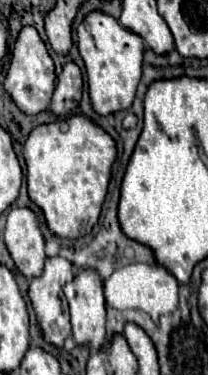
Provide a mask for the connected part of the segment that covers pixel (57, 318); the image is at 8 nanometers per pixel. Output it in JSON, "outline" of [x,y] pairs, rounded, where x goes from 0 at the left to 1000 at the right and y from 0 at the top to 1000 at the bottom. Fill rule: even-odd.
{"outline":[[[264,683],[216,693],[216,720],[188,741],[159,741],[139,757],[139,800],[178,837],[178,859],[207,891],[207,907],[293,928],[322,896],[341,891],[332,837],[293,805],[293,768],[351,747],[351,709],[332,693]],[[245,864],[274,864],[293,885],[255,885]]]}

